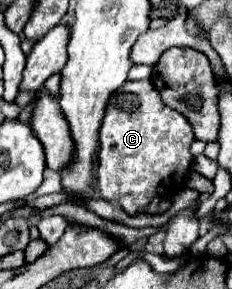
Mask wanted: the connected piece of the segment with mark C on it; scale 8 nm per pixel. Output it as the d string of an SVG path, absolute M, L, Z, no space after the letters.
M151 79L127 81L117 95L109 99L99 139L99 197L117 201L127 215L137 215L155 197L171 197L171 191L185 187L185 177L193 161L189 151L195 139L193 127L179 111L163 103Z

